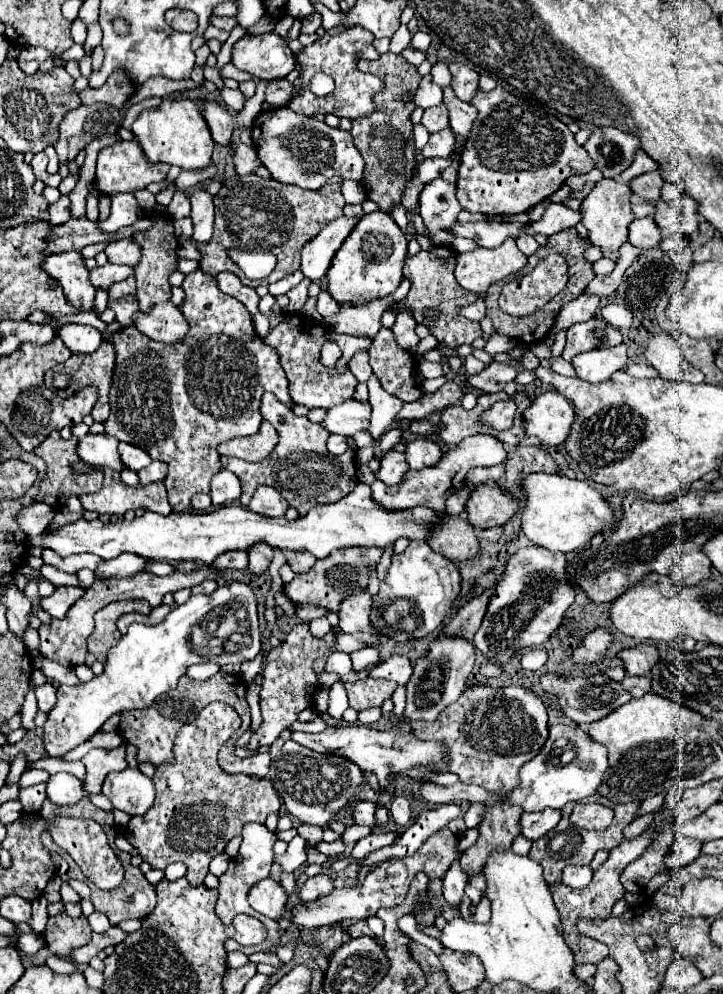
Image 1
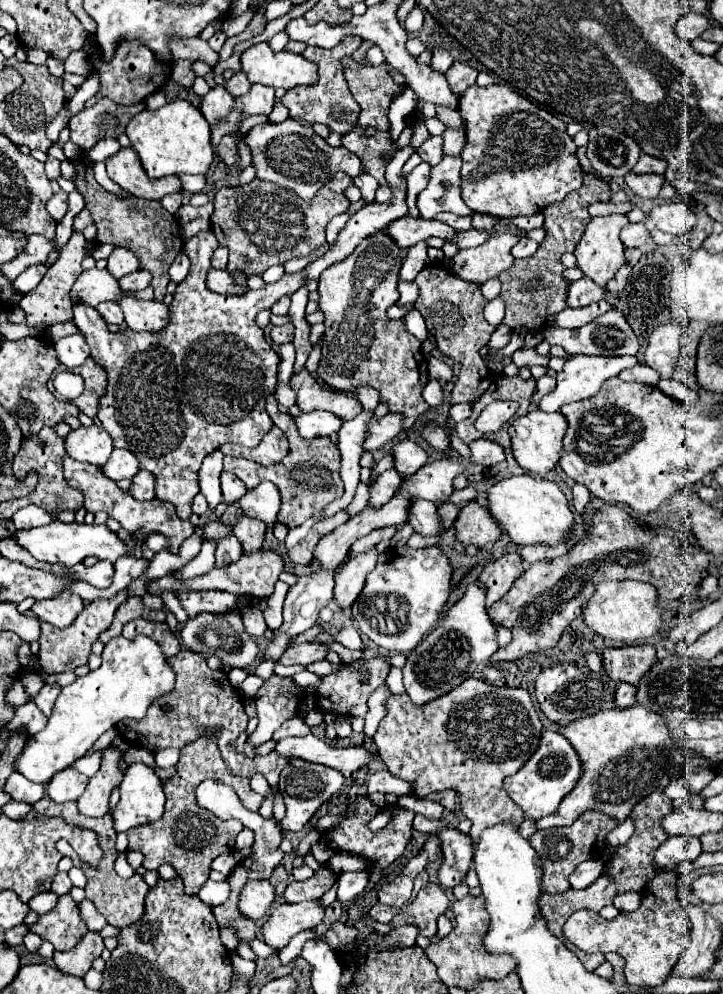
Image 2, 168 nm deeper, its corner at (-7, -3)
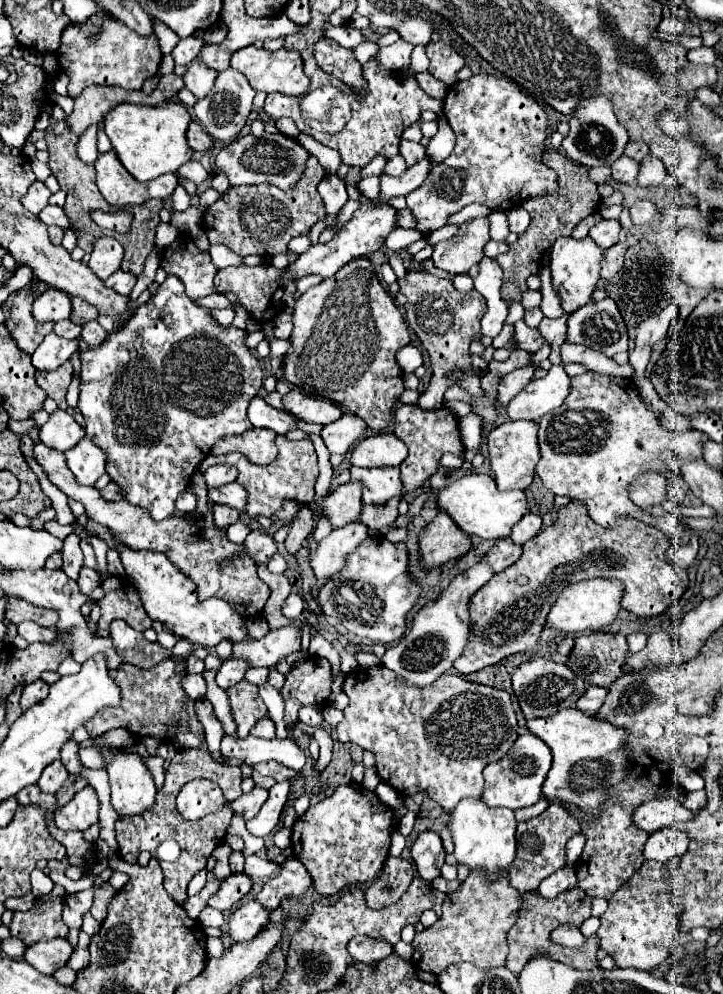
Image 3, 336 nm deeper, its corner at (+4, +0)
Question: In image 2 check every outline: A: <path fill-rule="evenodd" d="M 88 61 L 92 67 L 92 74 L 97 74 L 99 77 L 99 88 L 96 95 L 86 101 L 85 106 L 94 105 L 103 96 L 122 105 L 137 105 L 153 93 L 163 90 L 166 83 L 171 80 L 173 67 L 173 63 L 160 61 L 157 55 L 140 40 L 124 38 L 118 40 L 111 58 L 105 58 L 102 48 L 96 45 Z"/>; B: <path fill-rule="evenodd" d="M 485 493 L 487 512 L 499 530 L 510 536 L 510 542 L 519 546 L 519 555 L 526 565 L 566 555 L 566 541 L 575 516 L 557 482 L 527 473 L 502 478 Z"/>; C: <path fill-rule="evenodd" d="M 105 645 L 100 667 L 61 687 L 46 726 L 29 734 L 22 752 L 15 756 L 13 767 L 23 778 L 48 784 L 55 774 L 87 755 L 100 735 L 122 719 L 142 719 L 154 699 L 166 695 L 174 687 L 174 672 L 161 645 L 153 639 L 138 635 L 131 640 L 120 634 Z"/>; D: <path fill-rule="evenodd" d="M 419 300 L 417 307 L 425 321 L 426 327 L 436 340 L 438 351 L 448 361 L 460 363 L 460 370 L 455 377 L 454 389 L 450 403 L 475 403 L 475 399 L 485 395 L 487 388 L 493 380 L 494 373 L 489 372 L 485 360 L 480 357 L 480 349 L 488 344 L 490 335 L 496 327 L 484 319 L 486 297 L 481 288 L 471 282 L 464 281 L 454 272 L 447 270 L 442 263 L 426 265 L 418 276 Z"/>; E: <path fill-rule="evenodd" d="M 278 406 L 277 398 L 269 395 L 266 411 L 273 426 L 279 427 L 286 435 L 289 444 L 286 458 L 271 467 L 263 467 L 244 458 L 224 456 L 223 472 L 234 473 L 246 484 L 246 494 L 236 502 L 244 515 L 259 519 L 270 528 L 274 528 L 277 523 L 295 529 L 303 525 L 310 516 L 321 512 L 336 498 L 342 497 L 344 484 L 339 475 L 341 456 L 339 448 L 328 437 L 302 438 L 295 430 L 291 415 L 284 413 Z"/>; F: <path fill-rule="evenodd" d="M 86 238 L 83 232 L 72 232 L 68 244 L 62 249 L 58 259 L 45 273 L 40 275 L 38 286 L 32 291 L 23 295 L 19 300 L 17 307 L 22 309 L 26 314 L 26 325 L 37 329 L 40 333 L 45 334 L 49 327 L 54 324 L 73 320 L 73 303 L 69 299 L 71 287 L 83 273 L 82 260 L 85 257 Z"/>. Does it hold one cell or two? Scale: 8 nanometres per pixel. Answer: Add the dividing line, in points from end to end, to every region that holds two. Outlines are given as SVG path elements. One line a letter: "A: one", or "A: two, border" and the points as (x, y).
A: one
B: two, border (565, 542), (560, 541), (553, 545), (535, 542), (519, 547)
C: one
D: one
E: two, border (247, 490), (264, 479), (277, 488), (280, 503), (275, 516), (276, 522)
F: one

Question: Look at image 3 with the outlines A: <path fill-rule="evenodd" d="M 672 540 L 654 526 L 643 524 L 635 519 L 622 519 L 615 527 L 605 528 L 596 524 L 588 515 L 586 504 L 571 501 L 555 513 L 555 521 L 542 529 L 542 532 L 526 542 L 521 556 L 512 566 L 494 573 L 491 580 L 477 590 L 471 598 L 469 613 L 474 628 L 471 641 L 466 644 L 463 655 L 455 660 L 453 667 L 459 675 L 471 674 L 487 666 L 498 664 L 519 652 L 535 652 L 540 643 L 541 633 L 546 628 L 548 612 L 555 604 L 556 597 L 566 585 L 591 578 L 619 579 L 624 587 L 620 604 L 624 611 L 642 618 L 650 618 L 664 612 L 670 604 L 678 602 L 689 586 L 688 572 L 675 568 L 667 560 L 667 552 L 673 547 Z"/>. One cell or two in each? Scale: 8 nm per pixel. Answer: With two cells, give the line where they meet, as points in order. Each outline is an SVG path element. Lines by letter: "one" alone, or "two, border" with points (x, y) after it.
A: one

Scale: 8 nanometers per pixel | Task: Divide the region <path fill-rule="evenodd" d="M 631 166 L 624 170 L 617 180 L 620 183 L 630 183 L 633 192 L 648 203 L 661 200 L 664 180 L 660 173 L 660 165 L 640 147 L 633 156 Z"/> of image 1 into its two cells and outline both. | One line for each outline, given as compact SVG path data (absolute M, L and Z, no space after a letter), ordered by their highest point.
M641 147L638 148L638 152L635 153L633 158L631 166L617 177L620 183L630 183L633 178L637 178L640 174L654 172L654 170L660 169L660 165L657 164L656 160L653 160Z
M660 169L654 170L654 172L640 174L630 182L630 186L637 196L640 196L640 198L648 203L654 204L661 200L663 185L664 180L661 176Z

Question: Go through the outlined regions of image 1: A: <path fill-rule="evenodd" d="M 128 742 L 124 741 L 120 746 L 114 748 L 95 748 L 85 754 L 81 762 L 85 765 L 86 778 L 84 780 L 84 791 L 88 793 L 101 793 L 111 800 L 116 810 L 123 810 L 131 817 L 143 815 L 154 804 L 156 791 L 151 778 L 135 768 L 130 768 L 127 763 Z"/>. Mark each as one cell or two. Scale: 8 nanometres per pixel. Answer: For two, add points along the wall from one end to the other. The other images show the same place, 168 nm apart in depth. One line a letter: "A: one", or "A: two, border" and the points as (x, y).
A: two, border (128, 767), (111, 771), (101, 784), (102, 791)

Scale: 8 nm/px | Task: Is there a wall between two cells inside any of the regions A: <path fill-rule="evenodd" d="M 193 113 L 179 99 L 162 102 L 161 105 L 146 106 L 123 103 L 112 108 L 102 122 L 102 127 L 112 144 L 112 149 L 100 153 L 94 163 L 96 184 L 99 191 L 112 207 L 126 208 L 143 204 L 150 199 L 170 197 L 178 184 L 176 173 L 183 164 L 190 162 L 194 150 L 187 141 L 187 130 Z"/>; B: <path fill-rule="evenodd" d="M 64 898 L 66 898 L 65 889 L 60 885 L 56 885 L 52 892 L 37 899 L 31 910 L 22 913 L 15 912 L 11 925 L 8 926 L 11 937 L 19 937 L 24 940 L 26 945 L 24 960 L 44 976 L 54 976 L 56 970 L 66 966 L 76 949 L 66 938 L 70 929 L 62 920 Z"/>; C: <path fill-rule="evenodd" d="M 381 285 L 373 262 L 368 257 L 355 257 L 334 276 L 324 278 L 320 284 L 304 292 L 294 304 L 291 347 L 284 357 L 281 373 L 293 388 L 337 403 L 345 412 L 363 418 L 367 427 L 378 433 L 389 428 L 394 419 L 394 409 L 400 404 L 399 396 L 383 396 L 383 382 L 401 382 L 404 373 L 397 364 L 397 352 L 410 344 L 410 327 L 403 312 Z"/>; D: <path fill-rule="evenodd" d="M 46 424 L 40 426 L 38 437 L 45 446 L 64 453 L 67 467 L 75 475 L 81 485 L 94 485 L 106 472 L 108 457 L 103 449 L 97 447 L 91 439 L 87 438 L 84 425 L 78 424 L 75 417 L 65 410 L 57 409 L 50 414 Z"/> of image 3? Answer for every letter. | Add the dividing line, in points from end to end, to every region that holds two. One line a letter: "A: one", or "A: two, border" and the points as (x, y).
A: two, border (112, 148), (119, 162), (140, 182), (153, 179), (162, 173), (175, 173)
B: two, border (65, 937), (39, 939), (26, 945)
C: one
D: two, border (85, 437), (73, 447), (63, 452)

